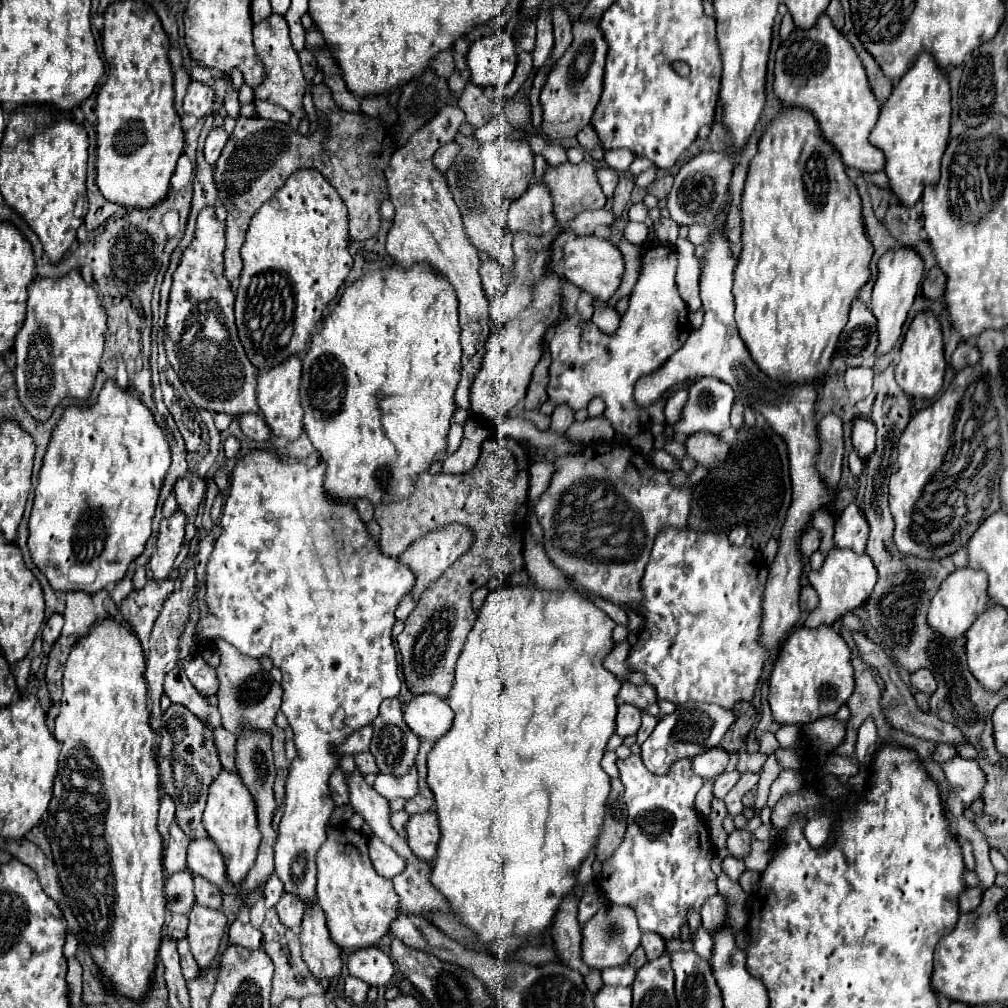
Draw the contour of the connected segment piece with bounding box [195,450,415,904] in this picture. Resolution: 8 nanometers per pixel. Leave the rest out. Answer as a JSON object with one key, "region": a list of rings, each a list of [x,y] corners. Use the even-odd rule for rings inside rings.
{"region":[[[267,450],[249,452],[237,464],[235,474],[233,474],[233,482],[231,482],[231,492],[229,492],[229,498],[227,498],[225,510],[223,510],[223,522],[219,522],[221,536],[215,538],[213,552],[211,552],[209,562],[207,562],[207,592],[205,592],[207,614],[203,618],[199,618],[197,628],[195,628],[195,638],[203,646],[221,638],[221,640],[233,644],[245,656],[253,656],[253,658],[269,656],[273,660],[273,664],[283,672],[281,710],[285,712],[289,726],[295,732],[295,746],[299,750],[299,756],[291,762],[289,776],[285,782],[285,812],[283,812],[283,818],[279,822],[273,852],[275,852],[275,874],[283,882],[285,892],[299,896],[303,900],[303,904],[313,904],[317,900],[315,898],[315,876],[317,876],[315,856],[317,856],[319,846],[325,842],[325,824],[329,822],[329,816],[335,808],[335,804],[329,796],[329,788],[327,788],[327,782],[329,782],[333,768],[339,766],[339,758],[337,758],[335,750],[343,744],[343,740],[349,734],[353,734],[357,728],[367,726],[375,720],[375,716],[379,712],[379,704],[385,698],[399,694],[401,682],[397,676],[397,660],[395,660],[391,628],[395,624],[395,608],[397,608],[399,600],[405,594],[409,594],[413,584],[415,584],[415,576],[411,574],[409,568],[405,568],[405,564],[401,564],[397,558],[389,558],[389,556],[381,554],[377,542],[369,538],[365,524],[359,520],[355,504],[331,504],[329,500],[325,500],[323,476],[325,476],[325,464],[321,464],[321,462],[313,468],[307,468],[303,462],[285,462],[277,454],[267,452]]]}

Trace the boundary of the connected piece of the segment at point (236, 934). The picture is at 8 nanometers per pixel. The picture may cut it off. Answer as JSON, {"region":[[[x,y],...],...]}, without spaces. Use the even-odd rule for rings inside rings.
{"region":[[[241,906],[235,922],[229,926],[229,944],[243,946],[249,950],[257,950],[263,946],[263,934],[261,934],[261,930],[251,926],[247,906]]]}

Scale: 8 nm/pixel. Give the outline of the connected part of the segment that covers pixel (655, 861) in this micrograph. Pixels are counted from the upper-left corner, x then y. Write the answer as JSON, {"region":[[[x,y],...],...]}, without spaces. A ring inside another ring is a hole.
{"region":[[[639,754],[629,756],[627,760],[619,760],[621,782],[625,786],[625,804],[627,804],[627,834],[623,844],[617,848],[609,864],[613,864],[613,872],[603,884],[603,898],[613,904],[629,904],[635,908],[639,918],[639,928],[643,932],[651,930],[661,934],[665,940],[681,936],[681,924],[687,920],[687,908],[701,910],[701,904],[717,892],[715,874],[711,872],[711,858],[715,848],[711,844],[707,824],[695,810],[695,794],[703,786],[703,778],[693,774],[689,760],[677,760],[669,774],[657,776],[649,772]]]}

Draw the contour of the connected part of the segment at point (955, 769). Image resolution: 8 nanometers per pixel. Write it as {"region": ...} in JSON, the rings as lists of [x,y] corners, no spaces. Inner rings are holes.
{"region":[[[959,754],[941,764],[943,772],[955,790],[955,794],[969,806],[975,798],[981,798],[981,790],[985,786],[985,774],[981,772],[977,760],[961,758]]]}

